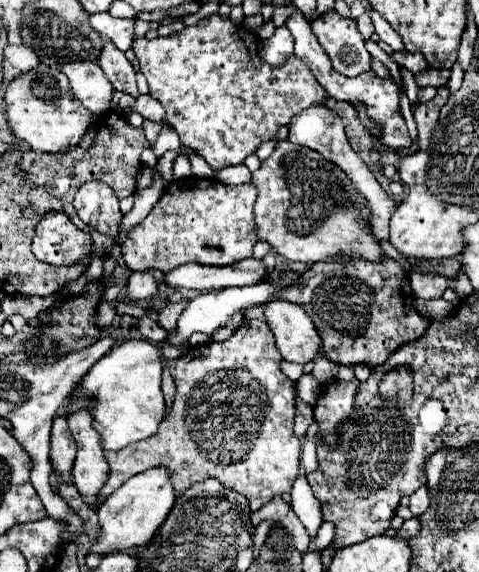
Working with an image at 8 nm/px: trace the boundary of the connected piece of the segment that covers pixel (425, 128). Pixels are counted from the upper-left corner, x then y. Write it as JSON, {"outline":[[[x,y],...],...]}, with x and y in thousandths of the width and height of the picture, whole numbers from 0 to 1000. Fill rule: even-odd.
{"outline":[[[919,150],[910,168],[889,178],[889,182],[868,182],[864,196],[864,210],[873,217],[873,241],[877,241],[877,259],[894,259],[898,238],[906,231],[906,220],[914,217],[914,203],[919,203],[919,189],[931,182],[935,175],[935,150]]]}

